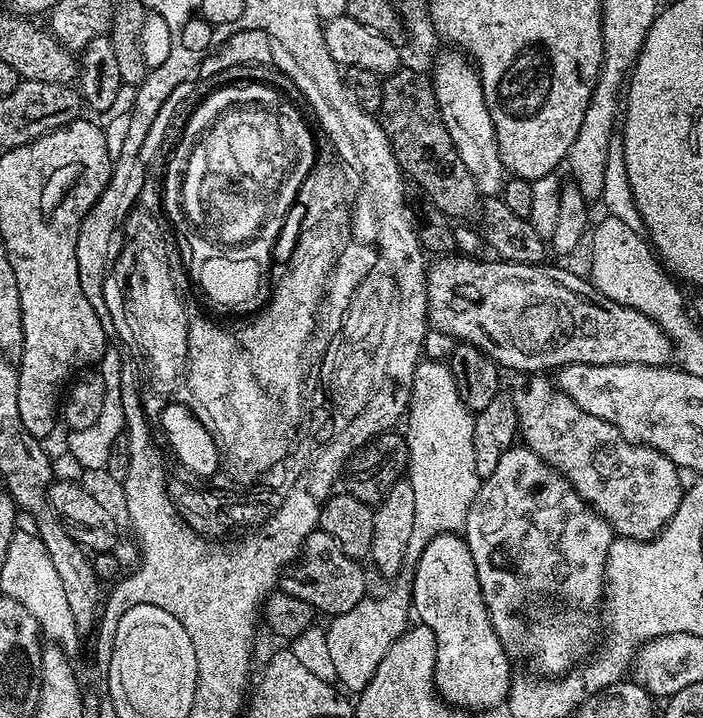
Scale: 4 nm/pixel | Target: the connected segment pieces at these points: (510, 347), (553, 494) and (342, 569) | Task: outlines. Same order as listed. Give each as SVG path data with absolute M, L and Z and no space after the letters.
M449 254L433 259L427 265L428 323L432 328L442 330L442 334L454 337L459 343L478 346L478 350L486 353L495 364L500 365L501 369L508 370L508 368L513 368L516 372L524 372L523 374L544 374L549 371L547 368L559 370L566 364L637 364L638 366L663 368L673 363L674 345L664 331L649 316L606 298L606 294L602 294L592 285L591 279L584 277L583 280L578 273L571 272L568 268L555 268L551 262L543 264L510 264L507 260L499 258L484 259L473 258L463 254Z
M527 446L508 448L506 454L502 454L494 474L483 477L478 494L470 508L468 521L462 529L462 535L470 546L470 554L474 554L474 570L478 570L478 586L482 586L482 598L486 602L490 622L508 657L516 662L529 660L546 675L543 677L560 678L577 666L583 665L593 655L592 639L596 636L596 620L598 624L598 613L601 611L602 601L606 595L604 571L606 558L614 547L614 533L611 526L576 493L572 483L563 474L550 467L542 458L538 458L538 454L534 454L534 450L530 450Z
M317 530L304 540L304 547L294 567L283 577L282 588L283 591L294 594L294 598L310 602L317 613L324 615L325 612L325 617L341 616L354 610L354 606L365 599L364 572L360 567L361 561L352 560L342 554L338 542L334 542L330 534Z

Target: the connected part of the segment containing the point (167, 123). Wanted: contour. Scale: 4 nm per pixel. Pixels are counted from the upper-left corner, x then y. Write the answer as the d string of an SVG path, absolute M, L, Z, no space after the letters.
M195 79L187 80L176 86L168 99L162 102L162 107L158 110L157 117L154 118L153 125L150 126L149 133L146 134L145 141L139 148L140 165L152 180L141 181L139 198L124 221L122 230L125 234L125 243L114 265L114 272L122 276L120 280L132 282L134 276L140 278L134 272L138 272L140 270L138 264L144 262L144 266L146 266L144 270L148 272L148 280L152 284L170 284L170 287L176 288L182 286L184 296L192 292L190 278L183 263L181 261L180 263L166 262L166 232L169 232L170 226L163 209L163 195L161 194L163 183L160 179L163 179L173 149L183 139L185 128L199 104L197 98L203 93L203 90L203 85Z

